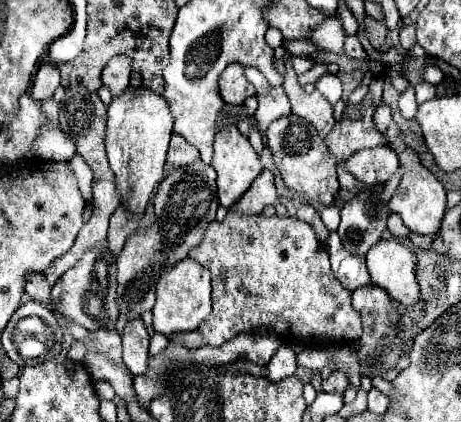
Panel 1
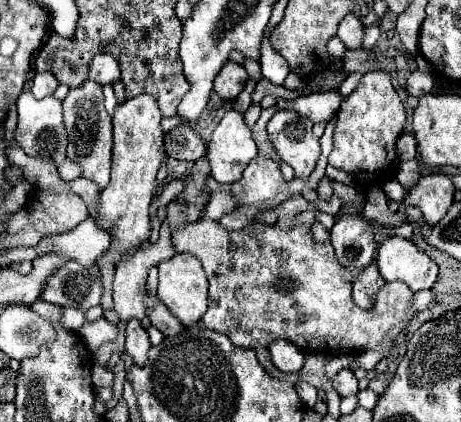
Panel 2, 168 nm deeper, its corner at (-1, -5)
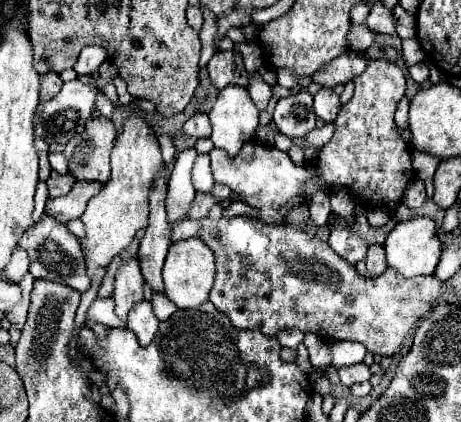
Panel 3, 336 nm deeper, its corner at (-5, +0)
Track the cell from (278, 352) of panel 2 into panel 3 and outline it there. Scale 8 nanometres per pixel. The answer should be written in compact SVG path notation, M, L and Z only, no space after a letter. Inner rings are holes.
M280 330L278 340L286 348L298 348L298 344L304 340L304 334L300 330Z

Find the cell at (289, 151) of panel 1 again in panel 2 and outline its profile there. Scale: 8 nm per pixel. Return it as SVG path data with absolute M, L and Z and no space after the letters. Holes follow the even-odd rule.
M278 111L266 129L280 161L294 169L296 179L308 181L320 157L320 139L312 133L312 121L296 111Z

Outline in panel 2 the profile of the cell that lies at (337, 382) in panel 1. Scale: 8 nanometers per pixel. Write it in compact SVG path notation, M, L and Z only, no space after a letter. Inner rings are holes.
M340 371L332 379L332 385L334 385L334 389L338 391L340 397L348 397L348 395L358 393L358 381L356 381L356 377L354 377L352 371Z

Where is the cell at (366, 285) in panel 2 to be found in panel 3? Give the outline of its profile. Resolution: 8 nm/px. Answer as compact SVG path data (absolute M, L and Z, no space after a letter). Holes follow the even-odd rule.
M372 244L368 246L368 254L356 264L356 270L364 276L378 276L388 268L386 264L386 252L384 246L380 244Z

